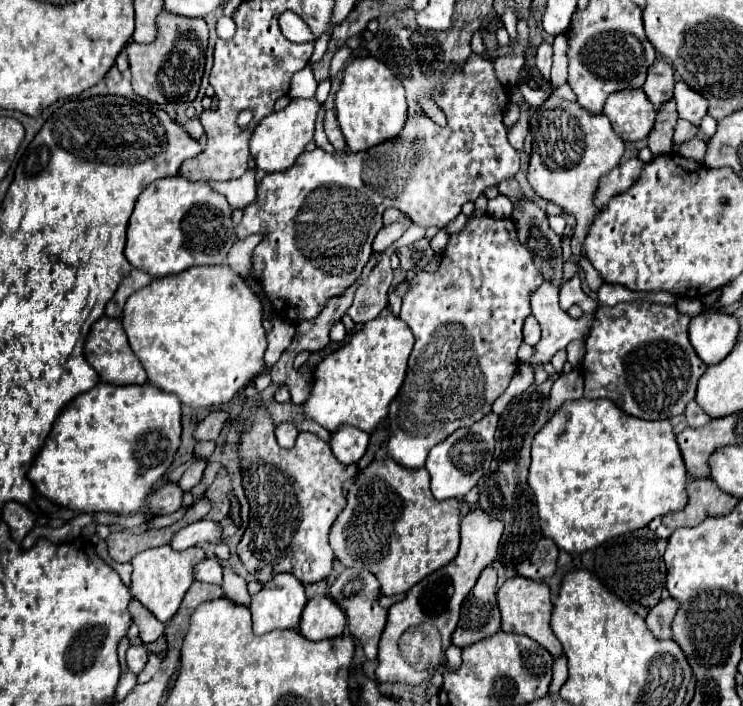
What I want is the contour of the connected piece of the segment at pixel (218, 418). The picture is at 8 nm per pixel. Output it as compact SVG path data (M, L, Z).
M225 410L211 412L211 414L197 426L195 438L197 438L197 440L217 440L227 420L229 420L229 412L225 412Z

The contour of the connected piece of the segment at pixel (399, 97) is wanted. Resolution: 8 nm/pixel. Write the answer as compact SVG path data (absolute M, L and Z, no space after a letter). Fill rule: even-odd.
M355 58L345 68L341 88L335 96L335 112L349 152L363 152L365 148L373 148L387 138L391 140L399 136L403 130L407 118L403 84L383 62L375 58Z

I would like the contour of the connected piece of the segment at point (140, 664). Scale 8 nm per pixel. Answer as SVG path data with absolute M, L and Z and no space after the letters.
M131 646L127 650L127 666L129 666L129 670L133 674L139 674L145 668L145 664L147 664L147 656L149 654L147 654L145 646Z

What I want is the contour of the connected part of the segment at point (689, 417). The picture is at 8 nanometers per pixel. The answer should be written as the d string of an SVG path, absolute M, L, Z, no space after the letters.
M695 400L687 406L687 410L685 410L685 422L687 422L687 426L689 428L701 428L701 426L705 426L707 422L709 422L709 416L695 404Z

